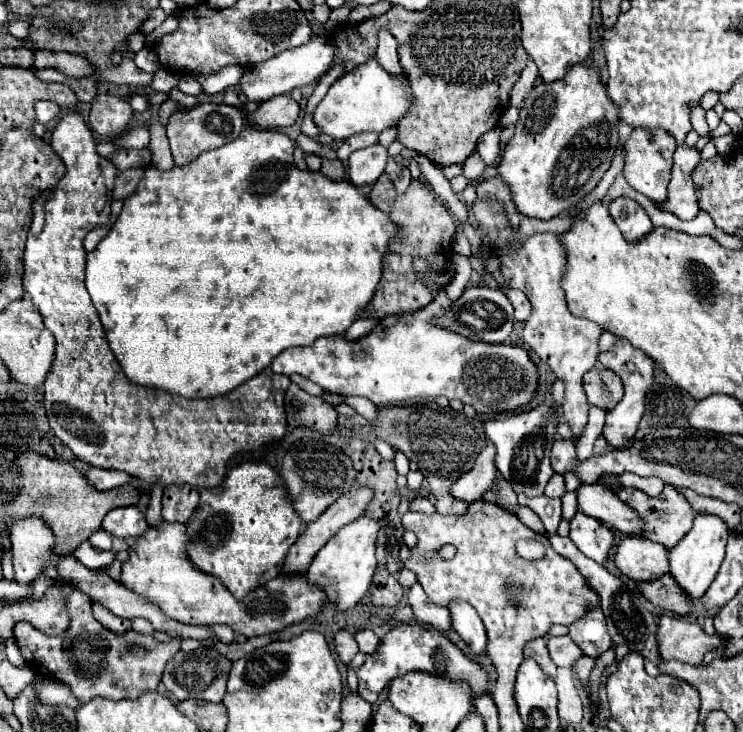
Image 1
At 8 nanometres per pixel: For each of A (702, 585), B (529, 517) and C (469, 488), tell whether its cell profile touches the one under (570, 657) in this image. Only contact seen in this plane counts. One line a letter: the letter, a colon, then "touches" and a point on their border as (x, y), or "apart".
A: apart
B: apart
C: apart

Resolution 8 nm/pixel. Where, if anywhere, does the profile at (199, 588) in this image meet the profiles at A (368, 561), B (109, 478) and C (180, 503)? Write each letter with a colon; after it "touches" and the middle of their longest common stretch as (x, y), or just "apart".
A: touches (316, 586)
B: apart
C: touches (174, 521)

